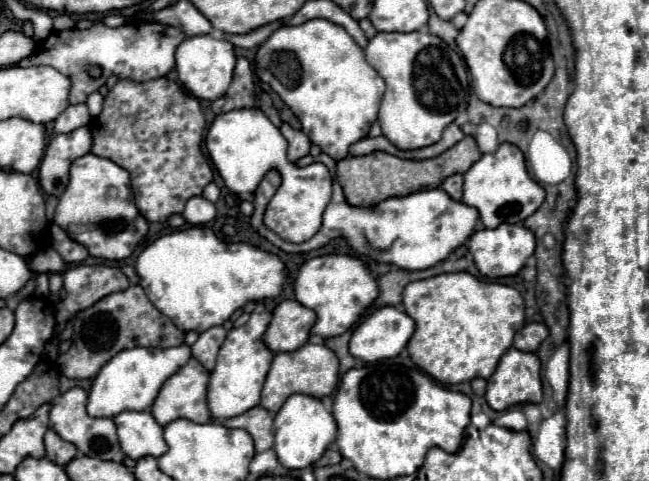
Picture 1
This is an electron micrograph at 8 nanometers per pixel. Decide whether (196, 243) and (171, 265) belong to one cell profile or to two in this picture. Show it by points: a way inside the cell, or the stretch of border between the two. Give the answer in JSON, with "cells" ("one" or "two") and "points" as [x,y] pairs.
{"cells":"one","points":[[179,250]]}

